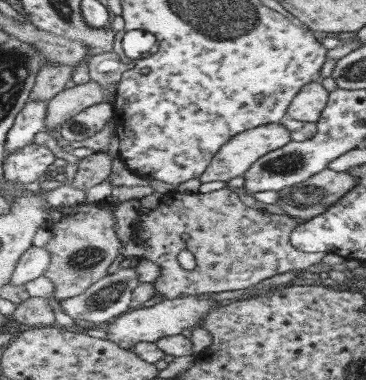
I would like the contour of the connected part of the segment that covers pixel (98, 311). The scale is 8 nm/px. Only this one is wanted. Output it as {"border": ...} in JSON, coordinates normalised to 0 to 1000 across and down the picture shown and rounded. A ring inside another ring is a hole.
{"border":[[[331,697],[317,718],[290,724],[240,766],[161,792],[164,811],[197,839],[249,842],[262,853],[303,847],[355,816],[361,768],[383,747],[372,703]]]}

